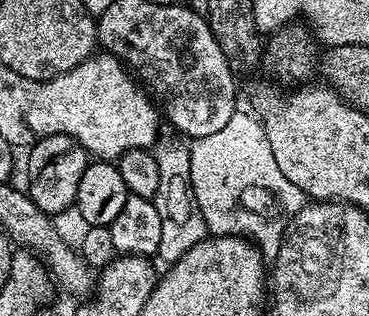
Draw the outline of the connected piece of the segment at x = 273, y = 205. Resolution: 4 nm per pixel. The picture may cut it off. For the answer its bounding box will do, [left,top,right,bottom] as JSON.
[188,127,307,258]

